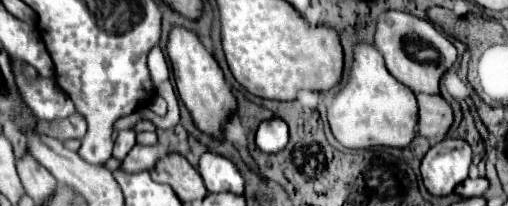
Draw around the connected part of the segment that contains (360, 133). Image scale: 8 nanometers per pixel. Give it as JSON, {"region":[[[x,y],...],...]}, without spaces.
{"region":[[[368,44],[354,48],[354,66],[348,84],[328,104],[328,122],[334,138],[346,148],[406,148],[418,134],[416,96],[384,66],[382,54]]]}

